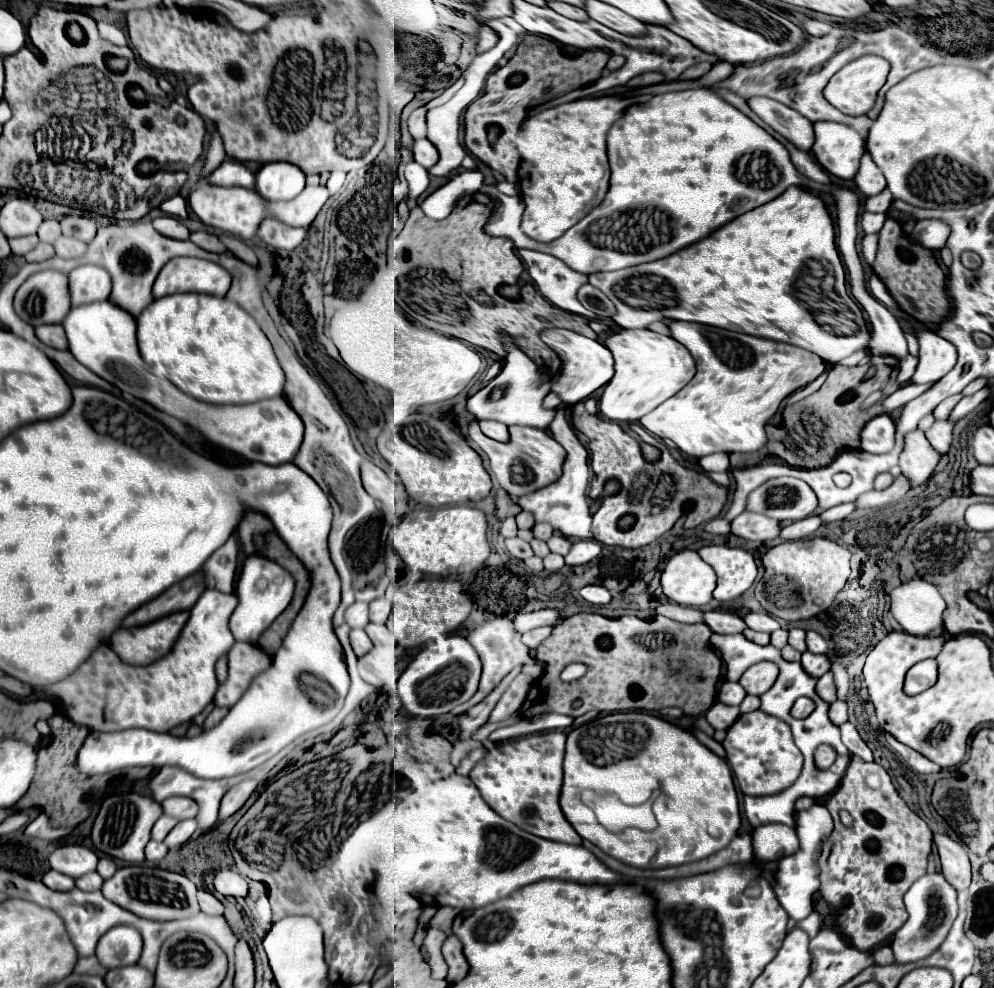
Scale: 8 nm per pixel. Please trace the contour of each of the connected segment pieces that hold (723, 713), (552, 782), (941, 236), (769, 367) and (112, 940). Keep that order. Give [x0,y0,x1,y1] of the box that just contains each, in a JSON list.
[[706,703,740,731],[470,731,582,845],[908,219,950,251],[640,321,826,459],[96,925,142,969]]

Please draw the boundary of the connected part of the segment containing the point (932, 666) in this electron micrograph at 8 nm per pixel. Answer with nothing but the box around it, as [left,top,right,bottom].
[904,659,938,695]

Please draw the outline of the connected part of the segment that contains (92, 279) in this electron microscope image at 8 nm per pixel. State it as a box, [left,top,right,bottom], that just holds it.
[70,265,112,305]

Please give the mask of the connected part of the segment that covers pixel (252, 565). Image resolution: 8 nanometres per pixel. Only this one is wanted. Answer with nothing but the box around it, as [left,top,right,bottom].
[230,555,294,643]

